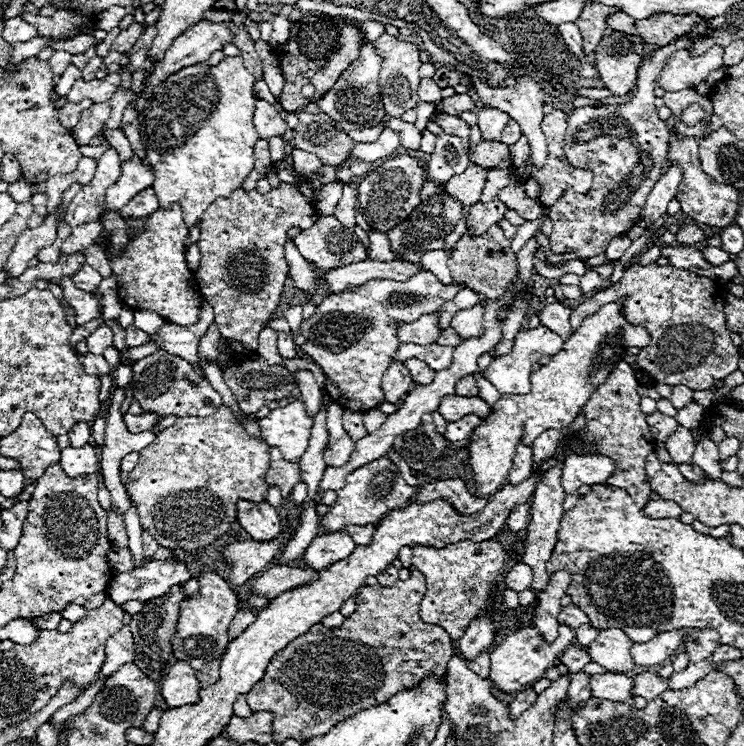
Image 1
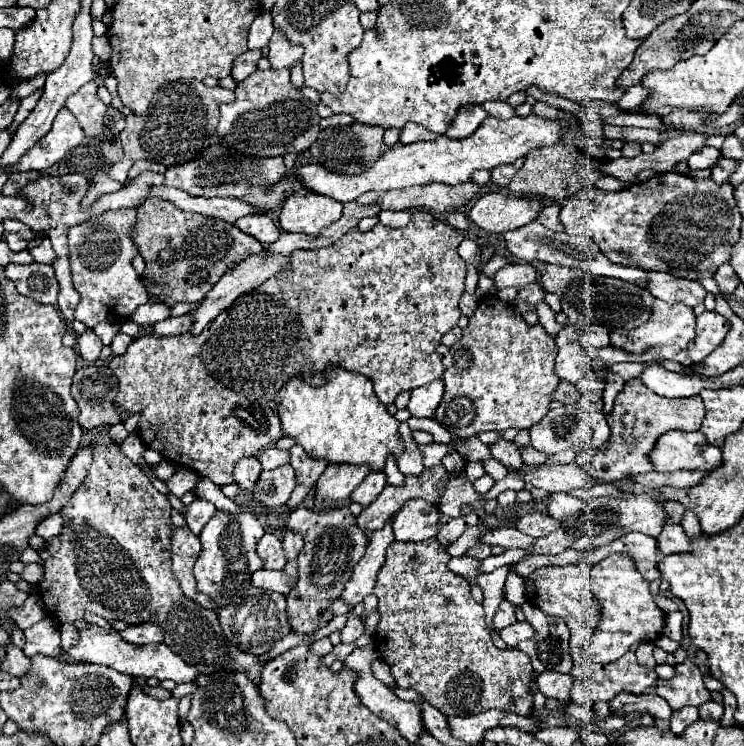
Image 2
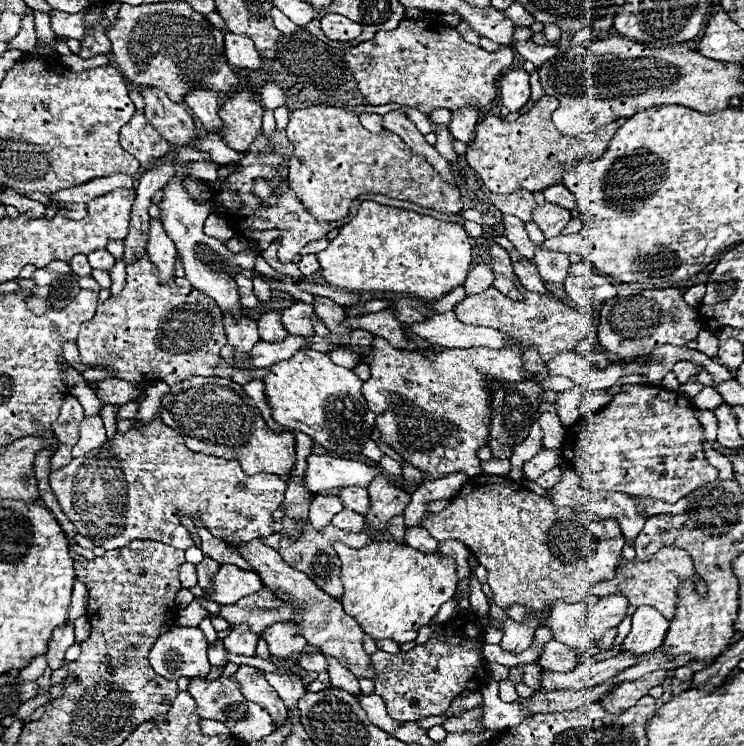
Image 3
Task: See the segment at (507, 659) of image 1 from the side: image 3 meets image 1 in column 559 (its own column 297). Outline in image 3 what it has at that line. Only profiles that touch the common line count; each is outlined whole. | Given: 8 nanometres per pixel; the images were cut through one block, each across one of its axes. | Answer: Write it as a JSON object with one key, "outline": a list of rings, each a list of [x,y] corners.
{"outline":[[[280,622],[264,630],[262,638],[268,642],[268,650],[278,660],[296,660],[304,654],[306,642],[298,636],[294,622]]]}

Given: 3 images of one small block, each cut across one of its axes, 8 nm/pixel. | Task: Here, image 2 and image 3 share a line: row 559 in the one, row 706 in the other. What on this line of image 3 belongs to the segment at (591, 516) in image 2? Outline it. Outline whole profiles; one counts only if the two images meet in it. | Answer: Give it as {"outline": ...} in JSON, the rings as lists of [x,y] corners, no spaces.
{"outline":[[[491,678],[481,688],[484,697],[482,722],[488,730],[506,730],[506,728],[518,726],[520,722],[530,718],[530,714],[526,714],[518,702],[510,702],[510,704],[502,702],[498,695],[498,689],[498,682]]]}

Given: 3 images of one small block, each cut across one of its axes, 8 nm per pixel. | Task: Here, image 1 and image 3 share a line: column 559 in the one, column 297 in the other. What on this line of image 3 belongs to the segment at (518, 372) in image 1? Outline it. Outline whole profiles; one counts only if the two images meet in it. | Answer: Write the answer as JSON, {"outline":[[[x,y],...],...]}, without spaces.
{"outline":[[[288,334],[288,338],[284,338],[284,342],[276,342],[276,344],[272,344],[272,342],[258,342],[258,344],[252,348],[250,362],[252,362],[256,368],[266,368],[266,366],[278,364],[278,362],[282,362],[282,360],[292,358],[298,350],[302,350],[304,346],[308,346],[310,340],[312,340],[312,338]]]}

